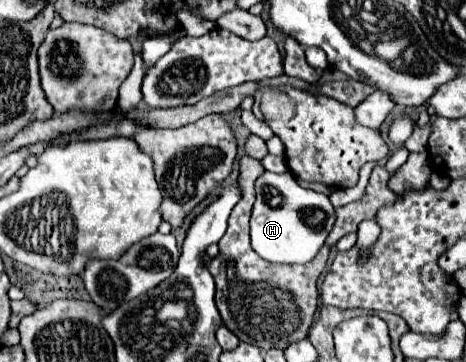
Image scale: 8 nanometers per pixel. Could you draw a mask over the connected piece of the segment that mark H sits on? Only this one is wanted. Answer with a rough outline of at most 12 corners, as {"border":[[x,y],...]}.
{"border":[[290,173],[256,179],[252,249],[308,263],[336,213]]}

